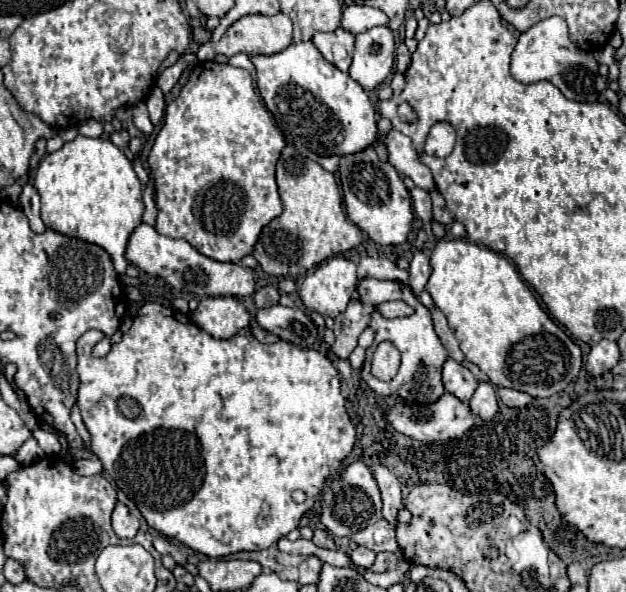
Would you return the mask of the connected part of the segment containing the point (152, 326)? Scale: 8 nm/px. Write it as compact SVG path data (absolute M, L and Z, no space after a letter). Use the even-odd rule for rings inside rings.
M146 302L138 310L132 328L122 336L120 342L112 344L110 354L106 354L104 358L94 358L90 350L104 336L100 331L89 330L76 342L77 373L80 374L76 404L80 408L88 432L92 434L92 452L100 458L104 472L114 478L116 486L130 500L134 500L134 504L138 506L150 528L168 538L174 538L176 542L192 548L194 552L206 554L210 558L220 558L240 550L264 550L270 544L278 542L290 530L298 528L300 518L304 516L306 510L312 508L322 488L326 486L326 480L338 472L342 460L354 448L356 428L350 422L350 416L346 414L344 408L338 372L332 366L332 362L316 350L304 350L286 340L278 340L274 344L260 344L254 336L242 336L242 334L230 340L214 340L210 334L202 332L186 314L156 302ZM294 490L306 492L306 502L296 504L292 500Z

